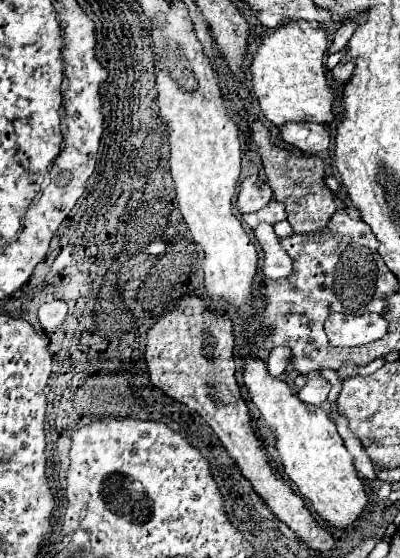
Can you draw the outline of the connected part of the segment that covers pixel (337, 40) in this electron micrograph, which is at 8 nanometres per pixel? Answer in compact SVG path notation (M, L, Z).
M344 22L344 24L336 30L336 34L334 34L334 40L332 40L332 46L328 48L328 54L334 54L334 52L342 50L342 48L348 44L354 28L356 28L354 22Z

